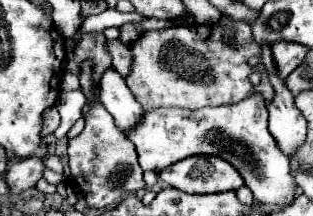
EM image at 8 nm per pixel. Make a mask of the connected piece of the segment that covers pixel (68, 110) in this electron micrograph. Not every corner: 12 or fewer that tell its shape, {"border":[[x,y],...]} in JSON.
{"border":[[77,90],[63,92],[57,100],[61,124],[53,132],[67,138],[73,122],[83,116],[85,97]]}

